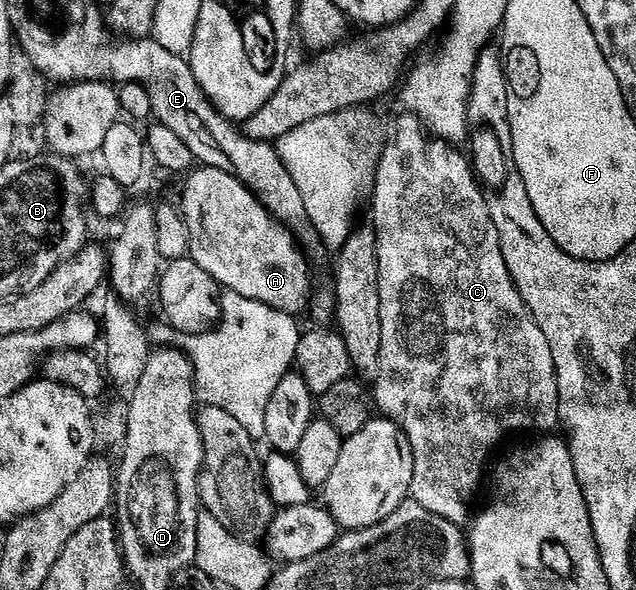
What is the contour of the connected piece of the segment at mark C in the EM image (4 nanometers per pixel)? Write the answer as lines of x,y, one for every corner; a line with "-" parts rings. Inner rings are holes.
402,116
394,126
394,135
385,139
380,150
378,171
374,173
374,219
372,225
376,236
378,253
378,279
380,280
380,360
378,377
372,382
372,398
383,415
395,422
406,433
408,444
412,448
414,471
410,485
410,498
420,508
428,508
436,516
448,520
460,527
467,525
470,514
470,501
482,482
482,473
486,470
486,461
490,453
505,440
509,434
522,434
525,430
554,432
559,429
558,417
558,377
554,371
552,348
534,323
534,317
520,296
508,268
504,264
504,252
500,248
500,236
496,224
490,215
490,204
478,178
475,177
471,161
451,143
431,136
419,118

